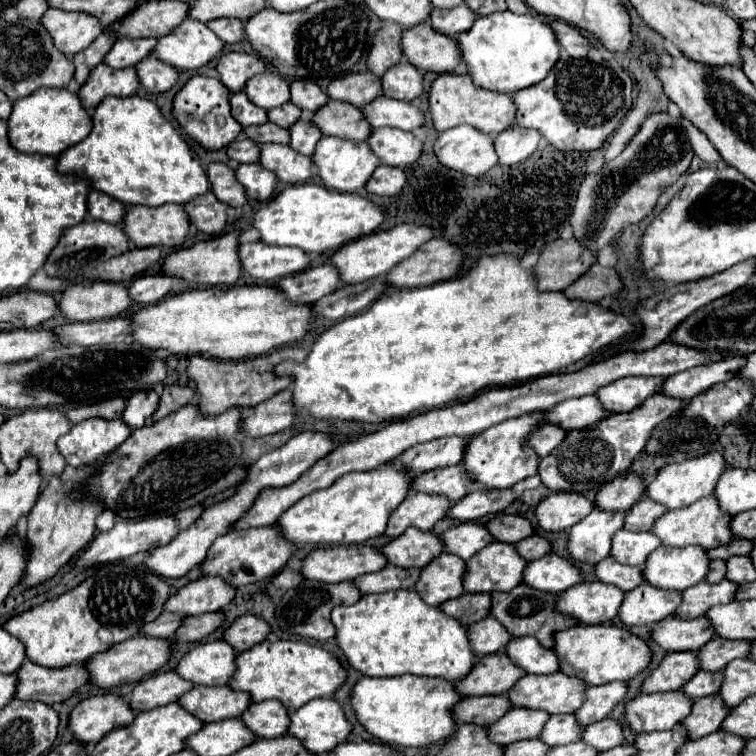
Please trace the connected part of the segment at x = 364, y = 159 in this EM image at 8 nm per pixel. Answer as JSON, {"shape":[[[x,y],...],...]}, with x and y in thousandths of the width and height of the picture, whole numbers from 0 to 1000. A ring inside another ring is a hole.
{"shape":[[[427,180],[419,188],[417,204],[411,206],[414,217],[419,220],[419,230],[425,235],[425,241],[435,249],[435,251],[446,251],[446,254],[472,254],[475,249],[483,246],[483,241],[491,235],[493,225],[501,220],[499,206],[488,198],[485,188],[467,188],[467,185],[454,185],[454,183],[443,183],[443,180]]]}

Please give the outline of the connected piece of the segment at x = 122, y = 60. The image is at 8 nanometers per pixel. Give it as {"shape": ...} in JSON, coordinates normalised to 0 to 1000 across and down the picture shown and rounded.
{"shape":[[[157,50],[152,61],[142,69],[142,77],[136,82],[147,90],[179,87],[184,79],[200,71],[205,58],[208,58],[208,50],[181,50],[181,53]]]}

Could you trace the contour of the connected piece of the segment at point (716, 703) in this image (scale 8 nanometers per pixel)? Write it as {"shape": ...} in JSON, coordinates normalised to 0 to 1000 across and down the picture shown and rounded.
{"shape":[[[933,921],[933,923],[919,923],[914,944],[903,950],[901,960],[909,960],[909,976],[930,976],[940,968],[948,968],[956,950],[964,944],[964,937],[954,929],[954,923],[946,921]]]}

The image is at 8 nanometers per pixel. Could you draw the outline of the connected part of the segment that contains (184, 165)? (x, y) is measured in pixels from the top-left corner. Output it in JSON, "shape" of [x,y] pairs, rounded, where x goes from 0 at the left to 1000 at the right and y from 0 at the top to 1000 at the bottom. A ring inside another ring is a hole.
{"shape":[[[144,127],[120,146],[120,156],[120,177],[78,204],[75,225],[81,230],[110,235],[120,249],[139,254],[163,270],[245,270],[276,251],[276,238],[261,204],[213,153],[200,132],[184,127]],[[189,249],[197,251],[197,262],[187,262]]]}

